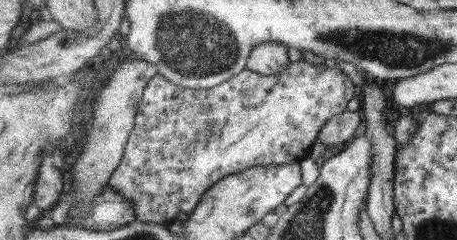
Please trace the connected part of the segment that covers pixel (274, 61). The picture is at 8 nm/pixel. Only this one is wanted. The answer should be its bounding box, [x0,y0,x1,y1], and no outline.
[248,42,293,75]

